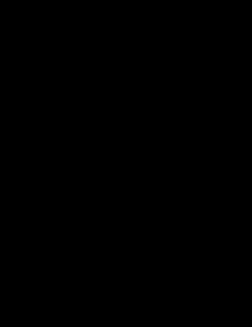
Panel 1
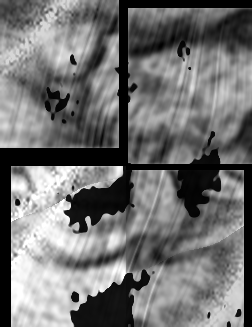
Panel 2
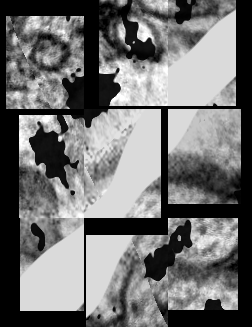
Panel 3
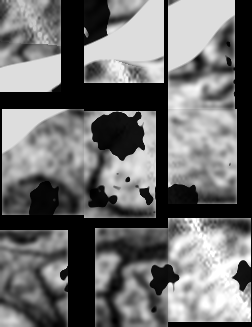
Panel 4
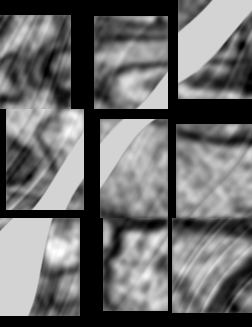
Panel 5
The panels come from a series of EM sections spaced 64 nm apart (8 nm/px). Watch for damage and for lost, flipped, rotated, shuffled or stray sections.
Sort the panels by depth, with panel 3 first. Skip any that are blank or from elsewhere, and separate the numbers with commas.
3, 4, 2, 5

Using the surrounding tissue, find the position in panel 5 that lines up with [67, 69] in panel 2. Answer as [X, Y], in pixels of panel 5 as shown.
[68, 259]

